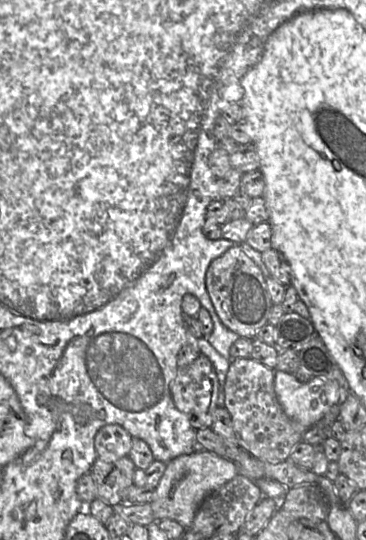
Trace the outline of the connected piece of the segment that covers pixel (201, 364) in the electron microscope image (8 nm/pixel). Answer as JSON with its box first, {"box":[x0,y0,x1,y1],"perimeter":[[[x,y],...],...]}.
{"box":[172,354,219,430],"perimeter":[[[200,354],[186,367],[178,367],[172,399],[196,430],[211,428],[218,408],[219,382],[212,362]]]}

